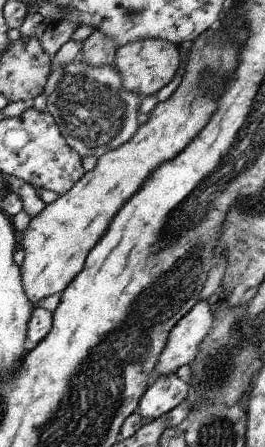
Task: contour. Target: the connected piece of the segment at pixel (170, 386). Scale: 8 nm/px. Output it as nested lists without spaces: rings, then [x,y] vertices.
[[[176,374],[160,376],[142,395],[137,412],[144,421],[152,422],[175,409],[189,397],[189,385]]]

